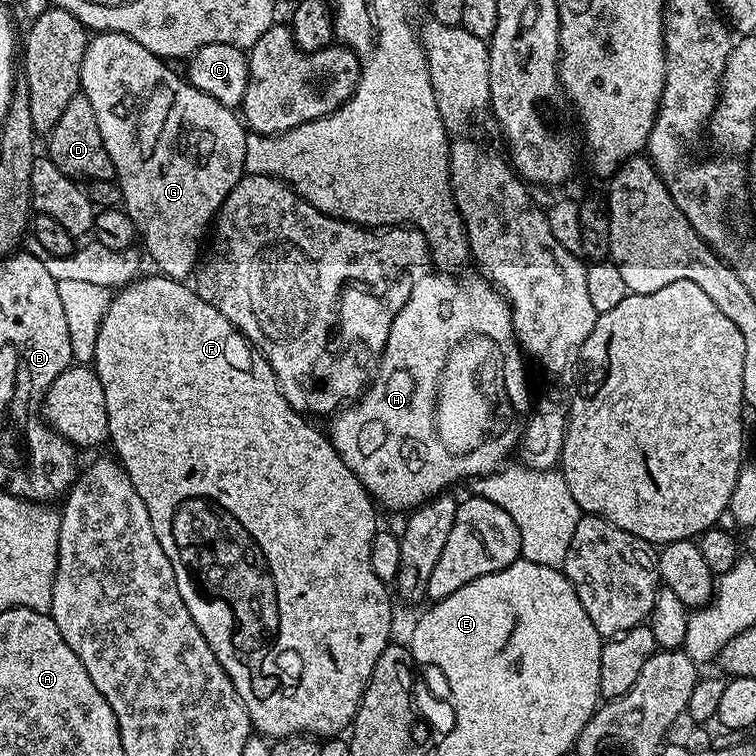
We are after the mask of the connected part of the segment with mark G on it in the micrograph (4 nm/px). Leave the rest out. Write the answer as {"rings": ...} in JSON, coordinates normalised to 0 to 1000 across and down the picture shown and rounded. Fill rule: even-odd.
{"rings":[[[128,42],[118,52],[114,69],[106,83],[106,122],[119,135],[119,142],[124,144],[124,161],[130,161],[130,177],[135,177],[140,204],[146,204],[146,214],[153,222],[152,237],[159,245],[161,275],[176,294],[179,306],[183,308],[184,321],[188,324],[194,343],[197,345],[201,343],[212,353],[208,356],[216,364],[228,370],[243,373],[255,364],[257,356],[266,343],[267,323],[265,328],[265,316],[270,312],[270,304],[274,299],[276,303],[278,295],[296,271],[304,251],[310,251],[310,246],[316,241],[319,233],[324,231],[323,209],[329,176],[325,173],[319,155],[308,144],[294,140],[294,135],[278,130],[278,124],[267,124],[267,119],[250,111],[239,97],[237,101],[226,89],[231,90],[226,83],[218,82],[198,66],[193,66],[193,61],[188,61],[188,56],[177,56],[175,48],[168,48],[160,42]]]}

